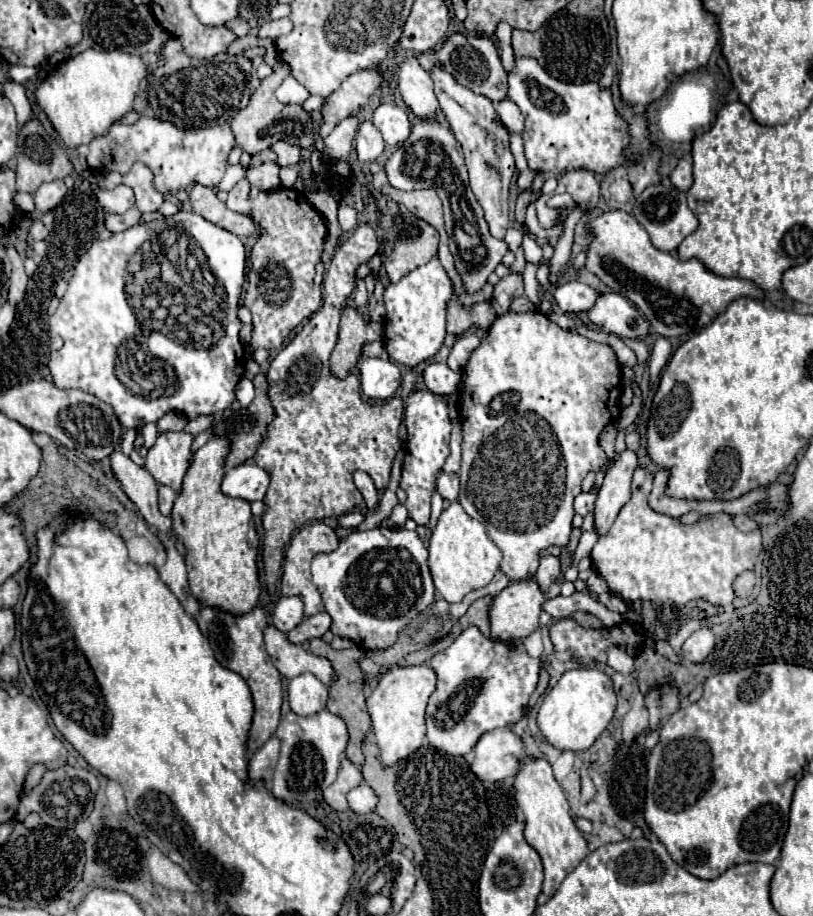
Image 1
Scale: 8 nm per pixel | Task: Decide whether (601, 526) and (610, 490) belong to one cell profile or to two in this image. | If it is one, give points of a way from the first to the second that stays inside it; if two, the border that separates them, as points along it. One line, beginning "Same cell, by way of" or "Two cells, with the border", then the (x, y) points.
Same cell, by way of (605, 507)

